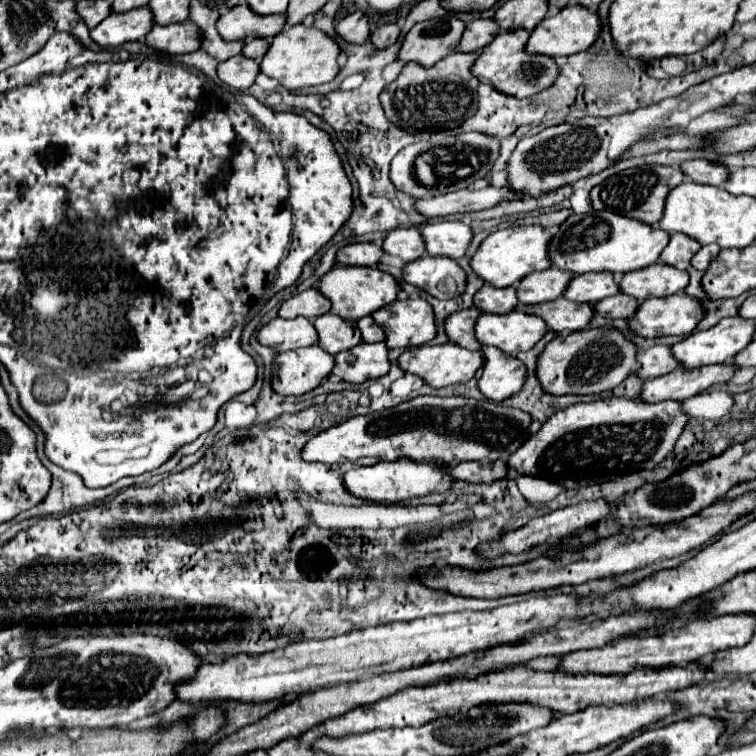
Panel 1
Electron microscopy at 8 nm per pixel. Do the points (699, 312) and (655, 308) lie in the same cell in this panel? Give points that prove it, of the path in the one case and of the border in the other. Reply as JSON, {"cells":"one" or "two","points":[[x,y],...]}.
{"cells":"one","points":[[663,307]]}

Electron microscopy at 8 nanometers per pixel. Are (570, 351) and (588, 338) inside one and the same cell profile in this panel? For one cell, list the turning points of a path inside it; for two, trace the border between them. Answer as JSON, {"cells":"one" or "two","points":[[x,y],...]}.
{"cells":"one","points":[[579,343]]}

